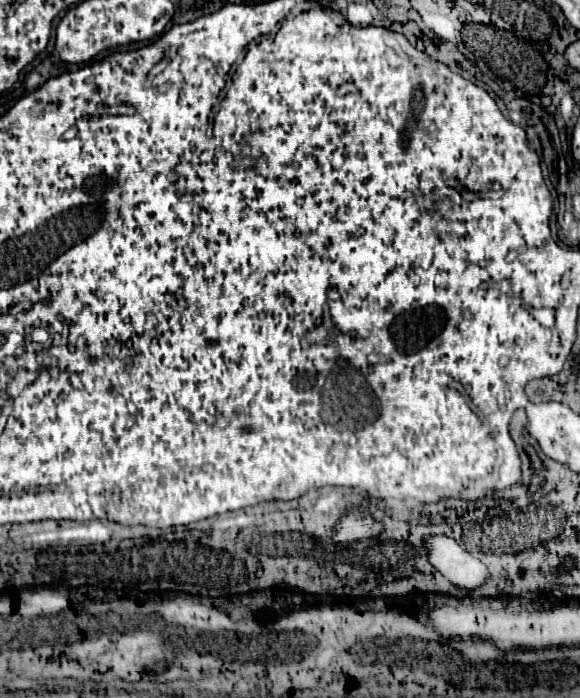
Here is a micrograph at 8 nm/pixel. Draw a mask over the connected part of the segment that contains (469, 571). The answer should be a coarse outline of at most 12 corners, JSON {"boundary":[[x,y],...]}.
{"boundary":[[428,535],[430,565],[456,587],[476,589],[486,567],[450,535]]}

